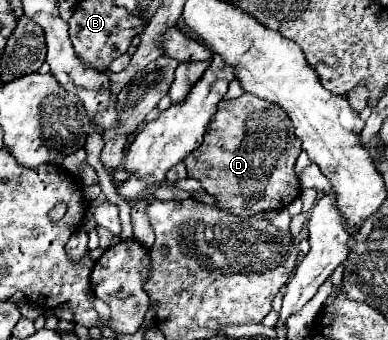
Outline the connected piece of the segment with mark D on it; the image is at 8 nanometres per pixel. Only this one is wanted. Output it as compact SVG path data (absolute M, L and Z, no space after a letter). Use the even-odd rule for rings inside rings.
M243 94L235 100L221 100L211 124L205 132L203 144L185 158L187 176L201 182L201 188L217 200L217 204L237 216L255 216L259 212L269 210L283 210L301 194L299 178L293 170L297 156L301 154L301 142L293 134L293 126L289 116L277 106L267 100L255 98L253 94Z

